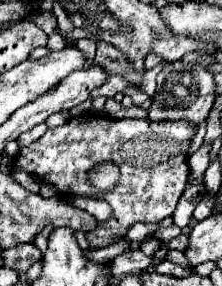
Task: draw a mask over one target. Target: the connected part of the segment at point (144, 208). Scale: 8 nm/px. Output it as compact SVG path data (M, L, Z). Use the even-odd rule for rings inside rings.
M84 114L70 118L56 130L48 128L42 138L20 150L16 166L54 184L60 194L104 198L112 206L114 218L98 222L98 228L86 234L92 248L102 248L124 238L128 228L136 222L160 222L174 214L174 208L190 182L188 148L194 136L196 126L190 126L190 122L150 122L148 118L112 120L106 116ZM108 156L114 156L114 164L120 168L120 178L114 190L100 192L88 182L88 172L96 164L106 162Z

